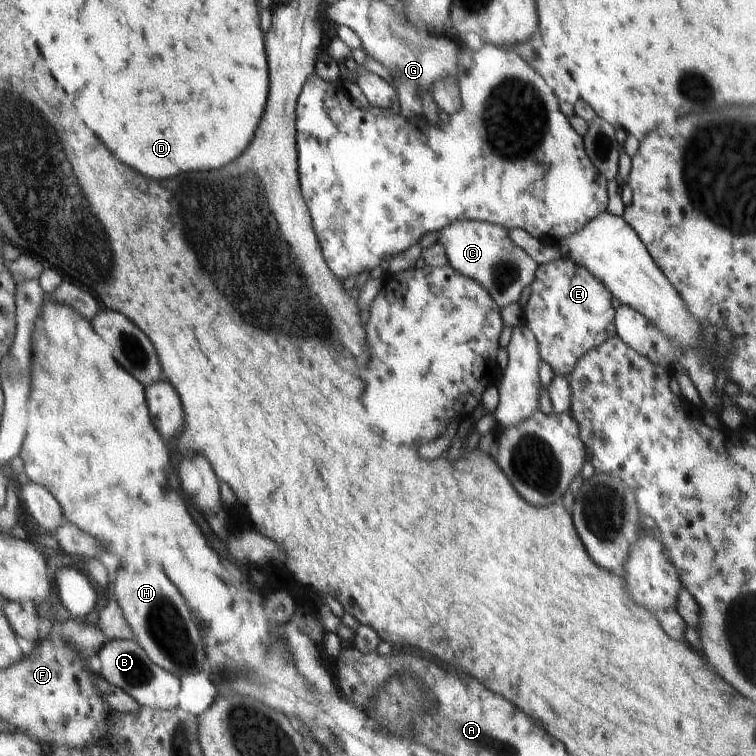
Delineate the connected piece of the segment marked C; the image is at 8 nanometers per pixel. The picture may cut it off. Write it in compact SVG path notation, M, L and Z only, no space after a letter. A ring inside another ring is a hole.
M460 218L440 228L438 233L436 244L442 244L448 266L484 286L484 290L488 291L496 306L501 309L513 302L518 303L524 288L531 284L538 265L520 246L512 242L504 226Z

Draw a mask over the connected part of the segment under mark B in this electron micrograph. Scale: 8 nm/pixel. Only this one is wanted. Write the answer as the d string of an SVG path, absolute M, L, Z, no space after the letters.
M108 640L99 650L100 673L106 682L114 682L140 706L151 709L172 710L178 707L180 680L154 664L136 640Z

